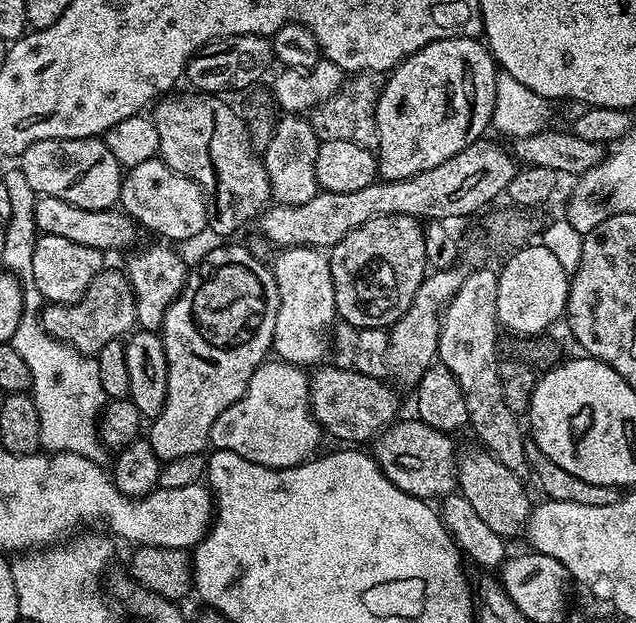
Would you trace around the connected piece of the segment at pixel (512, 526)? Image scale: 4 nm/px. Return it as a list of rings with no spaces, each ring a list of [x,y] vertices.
[[[484,449],[469,451],[460,456],[457,461],[457,487],[459,494],[467,501],[471,501],[475,513],[479,513],[481,520],[486,523],[491,533],[499,533],[502,539],[512,540],[512,535],[517,535],[526,530],[531,502],[525,492],[522,476],[511,473],[507,465],[498,463],[494,455]]]

